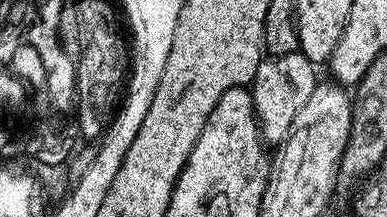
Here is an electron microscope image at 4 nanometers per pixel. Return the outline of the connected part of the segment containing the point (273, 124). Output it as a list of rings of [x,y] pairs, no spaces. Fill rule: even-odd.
[[[298,51],[261,60],[250,90],[261,138],[267,144],[280,145],[287,140],[288,132],[292,130],[298,113],[305,107],[311,93],[318,86],[318,78],[316,79],[314,71],[316,71],[315,66]]]

